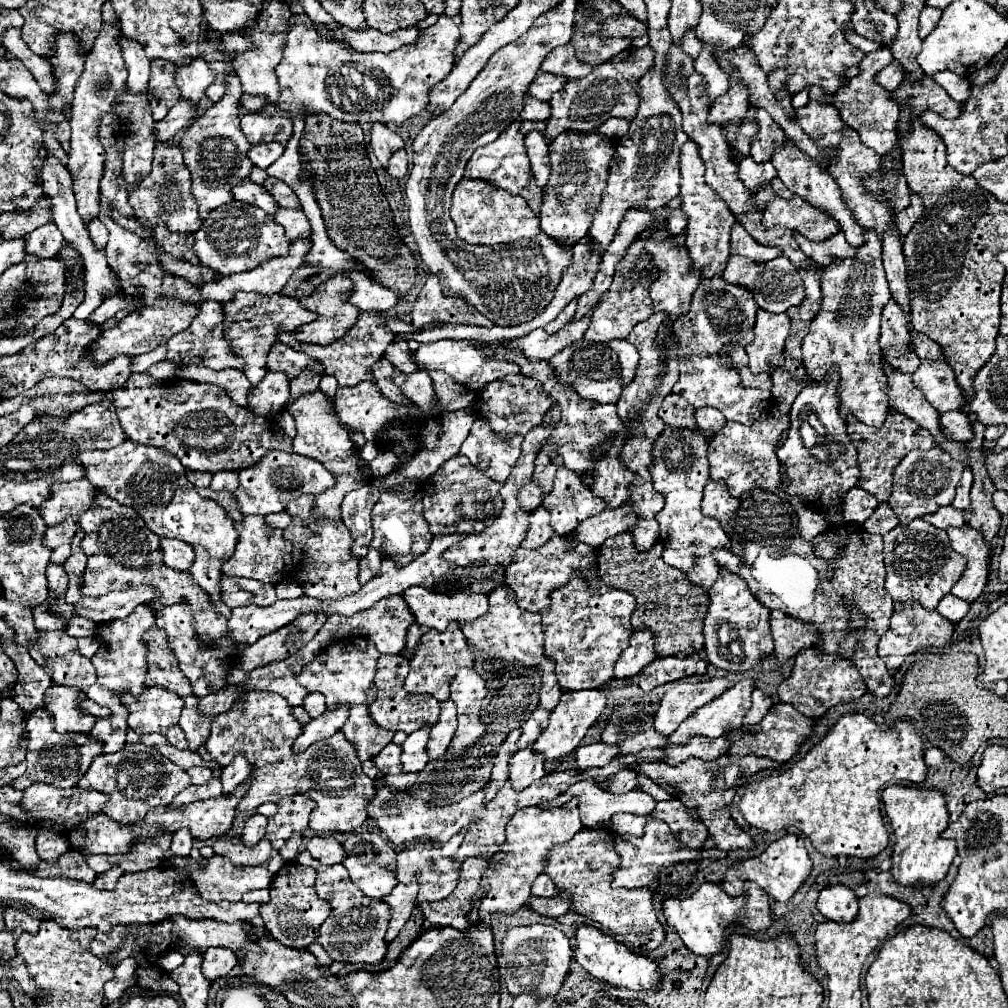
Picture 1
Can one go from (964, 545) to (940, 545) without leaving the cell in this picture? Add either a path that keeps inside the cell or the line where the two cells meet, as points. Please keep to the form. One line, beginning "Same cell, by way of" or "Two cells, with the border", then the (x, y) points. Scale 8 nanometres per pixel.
Two cells, with the border (946, 530), (953, 549), (967, 560), (967, 566), (961, 575), (961, 579), (955, 583), (951, 592)

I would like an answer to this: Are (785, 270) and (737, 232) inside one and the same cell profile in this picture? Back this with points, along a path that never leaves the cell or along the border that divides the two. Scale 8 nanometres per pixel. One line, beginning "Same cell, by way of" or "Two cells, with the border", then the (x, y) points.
Two cells, with the border (732, 254), (748, 257), (757, 261), (757, 263), (772, 261), (775, 257), (779, 257), (780, 254)

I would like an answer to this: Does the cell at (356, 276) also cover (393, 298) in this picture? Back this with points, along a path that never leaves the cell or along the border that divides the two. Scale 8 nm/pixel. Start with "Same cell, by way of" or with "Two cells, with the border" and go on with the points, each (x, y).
Same cell, by way of (379, 294)

